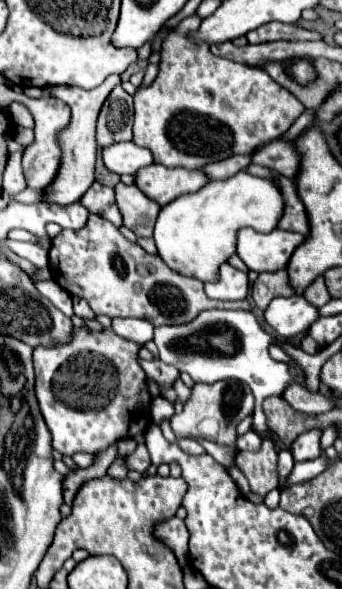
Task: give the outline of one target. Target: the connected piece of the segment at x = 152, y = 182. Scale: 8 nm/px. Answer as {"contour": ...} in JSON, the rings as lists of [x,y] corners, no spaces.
{"contour":[[[153,163],[137,173],[137,187],[161,207],[185,193],[199,191],[207,181],[209,179],[201,169],[165,167],[159,163]]]}

